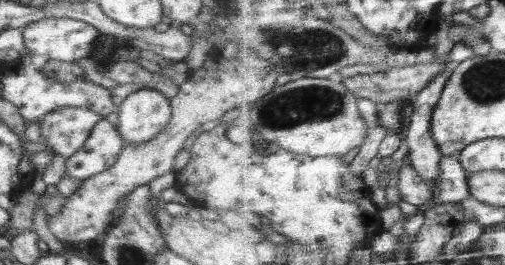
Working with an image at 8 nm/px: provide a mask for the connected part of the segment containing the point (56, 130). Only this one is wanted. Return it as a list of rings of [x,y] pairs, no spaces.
[[[63,106],[49,112],[39,122],[40,134],[46,138],[47,150],[68,158],[84,146],[101,117],[84,107]]]

